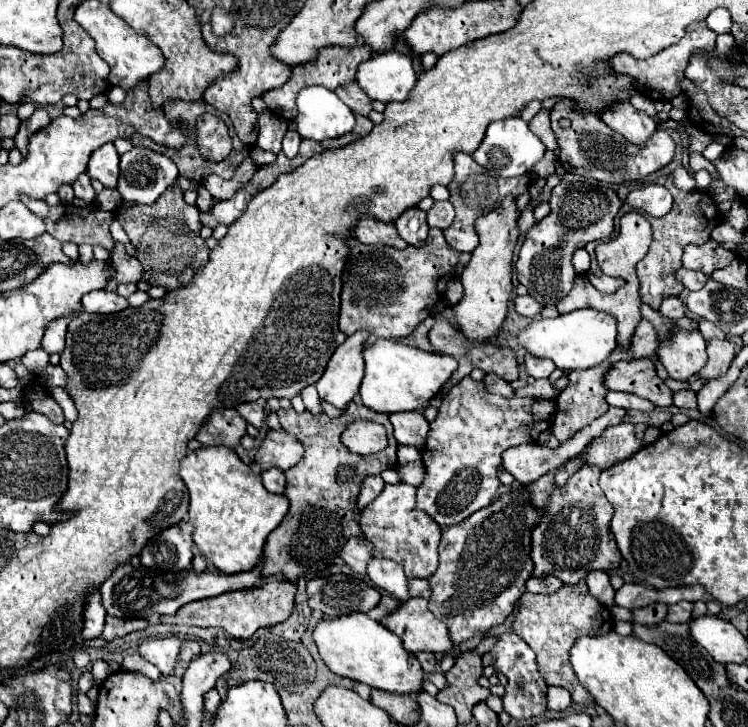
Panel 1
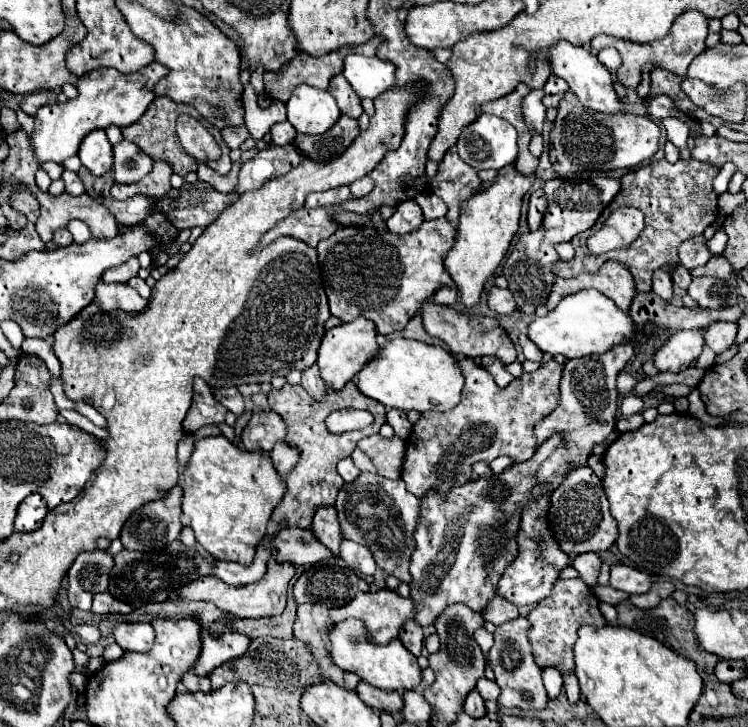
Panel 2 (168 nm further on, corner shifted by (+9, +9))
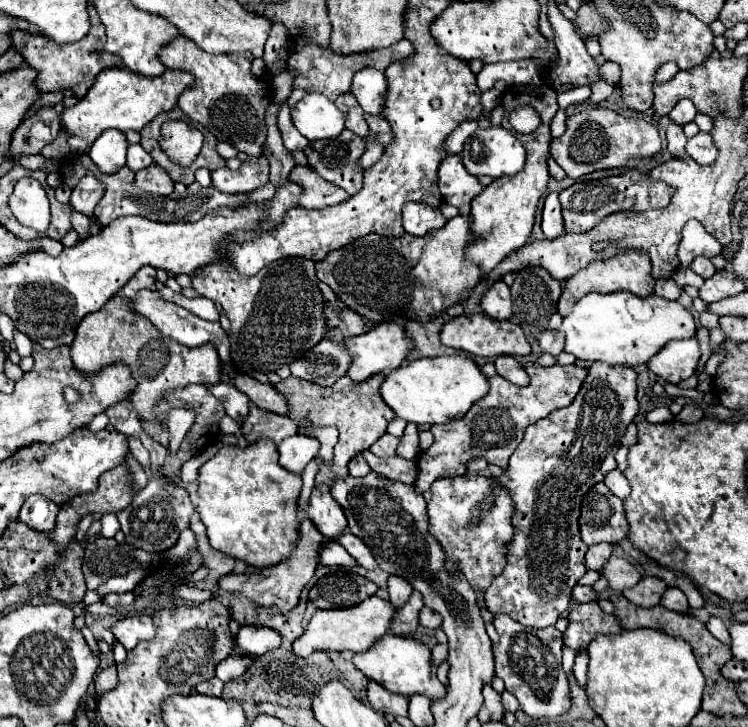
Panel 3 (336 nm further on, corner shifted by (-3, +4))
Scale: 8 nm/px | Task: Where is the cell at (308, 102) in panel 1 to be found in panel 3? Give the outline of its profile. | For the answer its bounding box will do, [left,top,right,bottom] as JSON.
[290,94,344,142]

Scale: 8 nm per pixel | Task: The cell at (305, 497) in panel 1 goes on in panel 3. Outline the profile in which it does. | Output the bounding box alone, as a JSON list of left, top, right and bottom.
[276,374,396,484]

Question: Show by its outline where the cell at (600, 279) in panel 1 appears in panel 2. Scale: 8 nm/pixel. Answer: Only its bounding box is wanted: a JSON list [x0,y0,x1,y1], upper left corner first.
[558,159,718,293]

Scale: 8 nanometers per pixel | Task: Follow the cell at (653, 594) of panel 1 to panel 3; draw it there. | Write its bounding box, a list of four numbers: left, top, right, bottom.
[600,556,642,592]

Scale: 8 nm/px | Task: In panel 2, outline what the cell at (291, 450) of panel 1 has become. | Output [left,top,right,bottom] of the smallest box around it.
[242,409,286,453]

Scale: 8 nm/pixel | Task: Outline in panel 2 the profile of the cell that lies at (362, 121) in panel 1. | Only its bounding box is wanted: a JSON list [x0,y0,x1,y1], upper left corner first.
[294,115,360,163]

